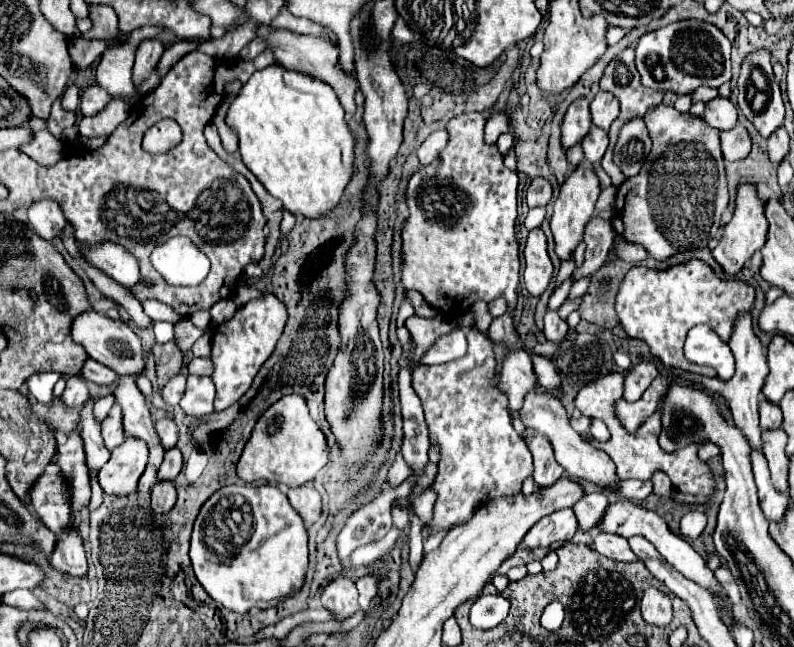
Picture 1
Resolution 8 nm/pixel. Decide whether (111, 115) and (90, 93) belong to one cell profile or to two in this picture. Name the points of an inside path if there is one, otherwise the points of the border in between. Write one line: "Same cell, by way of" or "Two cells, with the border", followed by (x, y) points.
Two cells, with the border (83, 117), (96, 116), (96, 114), (102, 112), (102, 110), (104, 110), (106, 106), (109, 106), (109, 103), (111, 101), (114, 101), (118, 98)

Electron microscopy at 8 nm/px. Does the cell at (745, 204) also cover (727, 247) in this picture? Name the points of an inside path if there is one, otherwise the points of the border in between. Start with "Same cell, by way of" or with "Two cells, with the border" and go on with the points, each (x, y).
Same cell, by way of (741, 226)

